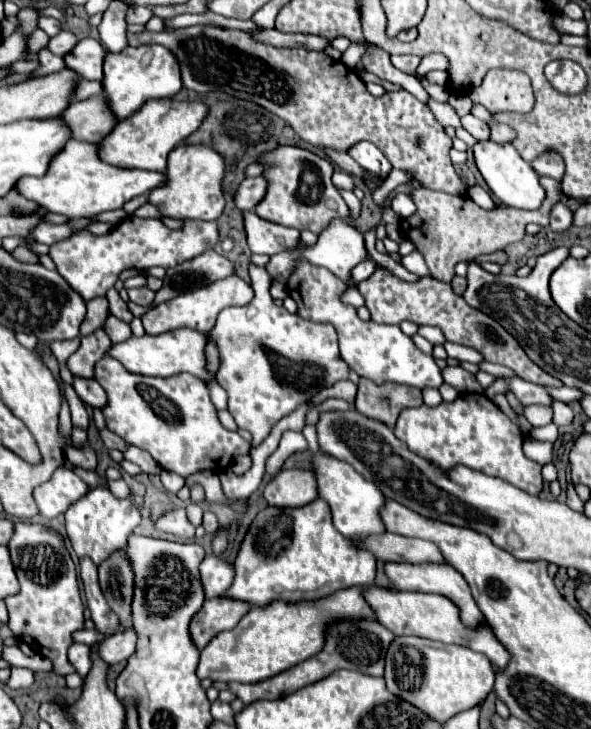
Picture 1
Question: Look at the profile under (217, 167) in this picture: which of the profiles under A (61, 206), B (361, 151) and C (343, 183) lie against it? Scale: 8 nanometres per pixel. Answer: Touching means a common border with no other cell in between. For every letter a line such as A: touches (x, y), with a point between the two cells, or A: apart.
A: touches (160, 185)
B: apart
C: apart

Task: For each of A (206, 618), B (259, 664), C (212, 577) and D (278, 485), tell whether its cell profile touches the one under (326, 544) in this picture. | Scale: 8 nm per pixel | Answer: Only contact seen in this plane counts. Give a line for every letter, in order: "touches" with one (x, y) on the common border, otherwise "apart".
A: touches (239, 599)
B: touches (308, 600)
C: touches (233, 578)
D: touches (293, 507)

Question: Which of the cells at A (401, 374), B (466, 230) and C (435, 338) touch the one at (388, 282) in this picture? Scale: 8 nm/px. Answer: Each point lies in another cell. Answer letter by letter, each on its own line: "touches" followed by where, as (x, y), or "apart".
A: touches (384, 323)
B: touches (439, 279)
C: touches (435, 327)

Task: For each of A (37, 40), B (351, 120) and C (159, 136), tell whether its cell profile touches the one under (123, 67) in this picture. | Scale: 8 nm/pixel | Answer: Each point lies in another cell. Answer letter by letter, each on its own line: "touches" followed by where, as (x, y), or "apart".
A: apart
B: touches (169, 51)
C: touches (143, 104)

